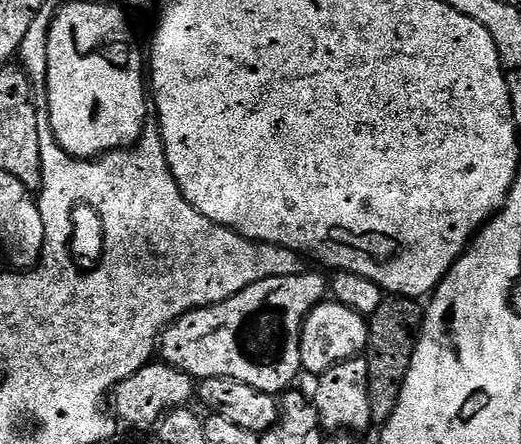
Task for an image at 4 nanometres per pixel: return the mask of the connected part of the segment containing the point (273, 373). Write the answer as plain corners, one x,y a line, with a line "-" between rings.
313,269
300,275
288,277
268,277
248,285
240,293
211,307
197,307
187,315
181,315
162,332
160,340
160,359
169,367
180,369
193,376
196,381
212,377
228,377
252,385
275,397
291,390
303,374
302,369
302,326
317,303
323,302
328,295
328,279
317,275

